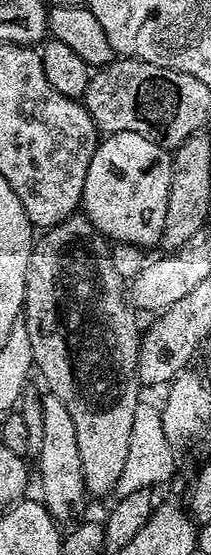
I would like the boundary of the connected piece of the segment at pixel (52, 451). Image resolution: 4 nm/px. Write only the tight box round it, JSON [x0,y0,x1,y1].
[38,393,89,521]

